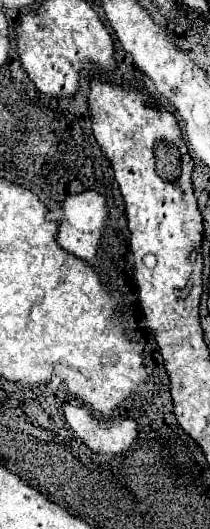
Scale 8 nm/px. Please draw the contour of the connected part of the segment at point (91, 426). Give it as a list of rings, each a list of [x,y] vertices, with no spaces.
[[[70,399],[62,403],[62,411],[72,433],[90,449],[90,459],[96,459],[96,453],[122,455],[136,443],[136,423],[130,417],[120,423],[100,423],[100,415],[88,415],[84,403],[70,403]]]

